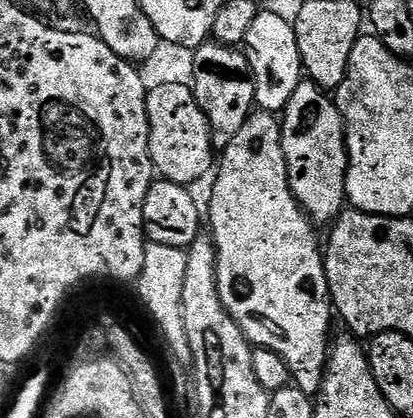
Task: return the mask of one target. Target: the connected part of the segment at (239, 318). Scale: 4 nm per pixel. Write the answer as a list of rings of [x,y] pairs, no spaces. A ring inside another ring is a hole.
[[[252,112],[245,123],[245,127],[241,127],[241,131],[237,131],[237,135],[233,135],[233,139],[228,145],[222,146],[221,156],[217,161],[217,172],[214,177],[215,186],[211,189],[211,206],[208,209],[206,206],[205,217],[206,220],[207,217],[211,220],[209,236],[215,242],[215,278],[217,279],[221,303],[225,307],[227,314],[235,320],[237,327],[241,327],[241,331],[247,336],[247,340],[251,342],[252,346],[275,352],[286,363],[294,388],[300,389],[306,397],[318,398],[319,392],[323,390],[323,374],[329,356],[329,340],[327,341],[327,336],[331,333],[333,306],[331,292],[327,286],[325,267],[323,266],[324,254],[321,252],[321,241],[315,238],[316,226],[312,224],[307,214],[300,209],[299,204],[295,202],[295,196],[291,193],[291,184],[287,178],[285,151],[283,150],[283,126],[280,118],[273,113]]]

